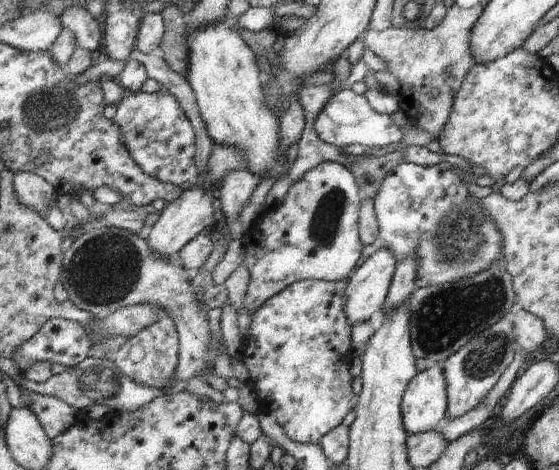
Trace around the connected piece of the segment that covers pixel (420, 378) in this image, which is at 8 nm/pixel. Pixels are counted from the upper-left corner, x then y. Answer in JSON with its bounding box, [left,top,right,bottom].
[402,364,448,434]

